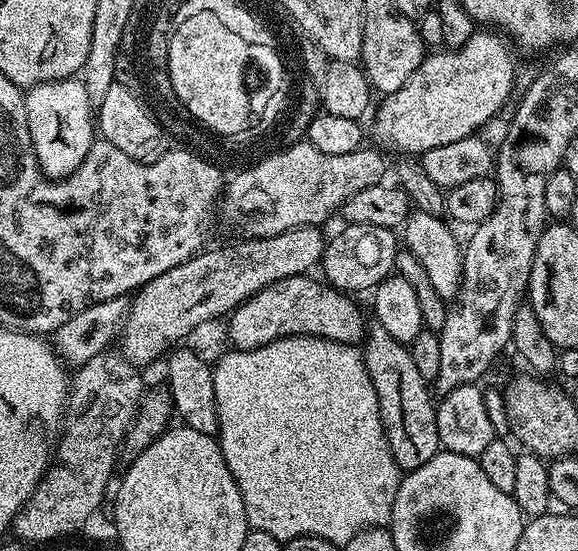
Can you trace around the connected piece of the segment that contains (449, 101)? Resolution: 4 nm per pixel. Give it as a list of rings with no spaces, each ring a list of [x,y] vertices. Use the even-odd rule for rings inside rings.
[[[477,29],[465,45],[457,49],[439,49],[421,61],[417,73],[401,85],[392,95],[382,100],[383,105],[375,115],[375,135],[383,143],[404,151],[404,156],[419,157],[424,151],[449,145],[465,137],[482,132],[482,127],[502,109],[515,87],[516,48],[506,35],[495,29]]]

